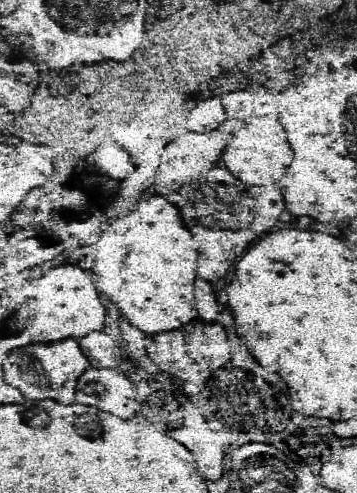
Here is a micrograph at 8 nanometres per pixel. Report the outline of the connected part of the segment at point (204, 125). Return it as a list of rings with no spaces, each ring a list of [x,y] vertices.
[[[214,99],[200,101],[188,115],[188,129],[196,133],[210,133],[226,121],[222,107]]]

